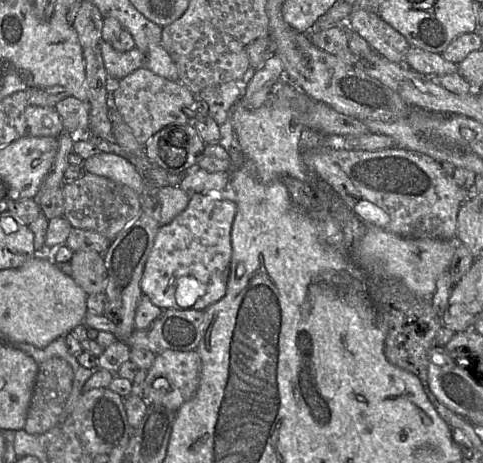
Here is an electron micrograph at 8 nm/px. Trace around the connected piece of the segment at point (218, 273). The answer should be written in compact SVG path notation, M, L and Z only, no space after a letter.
M228 185L224 193L195 194L191 196L187 208L169 224L160 226L154 245L148 256L140 283L142 293L161 308L178 310L202 310L224 297L230 274L232 245L231 230L237 205Z

